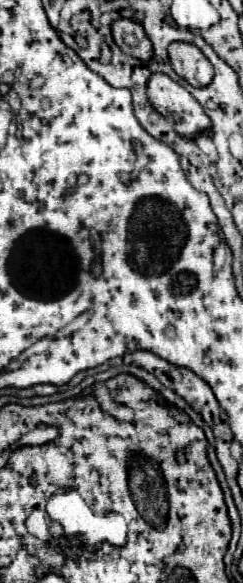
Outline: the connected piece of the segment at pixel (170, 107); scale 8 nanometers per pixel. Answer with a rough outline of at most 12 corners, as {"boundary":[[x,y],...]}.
{"boundary":[[151,75],[149,103],[185,139],[209,133],[211,119],[187,89]]}

